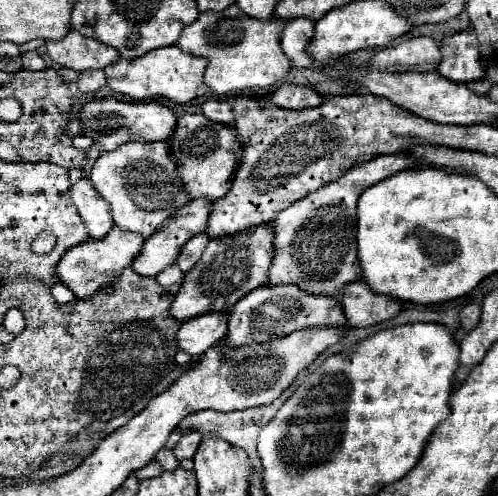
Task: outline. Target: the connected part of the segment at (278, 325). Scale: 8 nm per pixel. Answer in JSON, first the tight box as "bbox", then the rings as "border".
{"bbox":[220,285,346,349],"border":[[[264,285],[256,291],[250,291],[232,311],[228,313],[228,333],[220,341],[220,345],[228,349],[236,349],[240,345],[266,343],[268,339],[278,339],[298,329],[308,327],[342,327],[346,325],[342,305],[324,295],[308,295],[306,291],[294,285]]]}

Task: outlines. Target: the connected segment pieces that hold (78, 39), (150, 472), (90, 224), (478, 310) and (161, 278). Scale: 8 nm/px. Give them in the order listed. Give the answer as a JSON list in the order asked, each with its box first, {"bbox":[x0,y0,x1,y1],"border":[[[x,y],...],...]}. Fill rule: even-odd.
[{"bbox":[46,31,118,71],"border":[[[68,31],[60,41],[46,41],[46,55],[68,69],[86,71],[86,69],[104,69],[118,59],[118,51],[80,35],[78,31]]]},{"bbox":[134,459,162,479],"border":[[[154,459],[154,461],[150,461],[146,467],[142,467],[142,469],[138,469],[134,475],[138,477],[138,479],[146,479],[146,477],[158,477],[158,475],[162,475],[162,465]]]},{"bbox":[68,177,114,239],"border":[[[82,177],[78,183],[74,183],[68,193],[86,225],[88,235],[94,239],[102,239],[114,227],[108,203],[96,193],[90,179],[86,179],[86,177]]]},{"bbox":[460,303,482,331],"border":[[[470,303],[462,309],[460,313],[460,321],[462,321],[462,329],[470,331],[472,327],[476,327],[476,323],[480,321],[480,315],[482,315],[482,307],[478,303]]]},{"bbox":[156,263,184,293],"border":[[[176,263],[168,265],[162,273],[156,275],[156,281],[170,293],[176,293],[182,285],[182,279],[184,279],[184,273],[180,271],[180,267],[176,267]]]}]

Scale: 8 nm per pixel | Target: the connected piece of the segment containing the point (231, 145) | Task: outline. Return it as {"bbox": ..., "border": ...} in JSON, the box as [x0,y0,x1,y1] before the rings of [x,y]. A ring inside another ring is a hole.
{"bbox":[166,113,240,203],"border":[[[184,113],[176,123],[174,135],[170,135],[166,143],[190,199],[204,199],[212,203],[228,193],[240,157],[240,141],[236,131],[224,127],[222,123],[210,121],[202,113]]]}

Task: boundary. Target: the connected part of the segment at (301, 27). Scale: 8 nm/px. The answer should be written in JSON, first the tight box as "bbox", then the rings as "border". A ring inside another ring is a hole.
{"bbox":[280,17,318,69],"border":[[[304,17],[292,19],[284,27],[280,45],[282,45],[282,51],[286,53],[286,57],[296,67],[310,67],[310,69],[318,67],[318,65],[312,65],[312,59],[306,53],[306,45],[312,37],[312,29],[314,29],[314,21],[304,19]]]}

